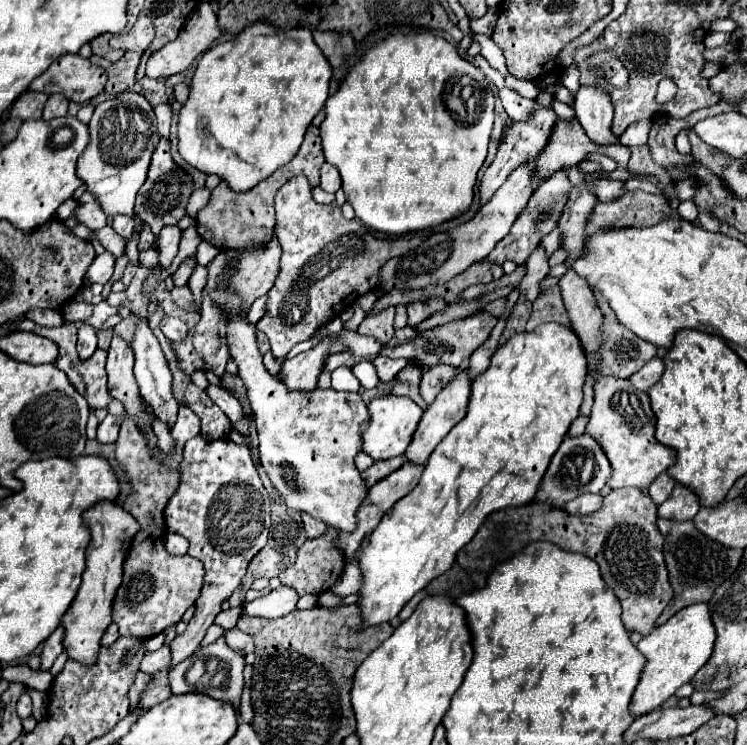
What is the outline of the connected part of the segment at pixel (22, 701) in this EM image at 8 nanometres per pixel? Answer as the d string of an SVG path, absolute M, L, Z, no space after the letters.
M23 693L17 701L17 715L19 719L27 719L31 715L31 697L27 693Z

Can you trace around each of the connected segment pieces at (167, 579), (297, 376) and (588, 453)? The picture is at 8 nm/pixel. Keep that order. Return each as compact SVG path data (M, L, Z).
M109 401L109 413L123 419L119 439L115 443L117 461L127 471L127 477L133 485L133 493L123 503L123 509L129 511L141 525L141 531L133 537L129 557L123 565L123 583L117 591L113 603L113 621L119 625L121 637L153 637L163 633L169 625L181 621L183 613L195 605L199 591L203 587L205 569L201 561L193 557L173 557L163 547L163 537L167 533L163 511L179 487L179 463L183 459L183 445L187 439L200 433L199 417L189 407L179 407L179 417L175 427L171 429L175 441L175 455L169 457L167 453L159 451L161 455L153 457L147 449L147 441L135 423L127 417L123 405L119 401Z
M321 341L317 347L293 357L285 359L283 363L283 383L289 391L311 391L317 387L317 379L323 373L325 359L333 353L345 351L345 345L341 341Z
M581 435L581 437L573 437L573 439L565 437L559 451L551 459L551 465L541 481L541 489L537 491L535 499L549 501L551 505L561 507L569 499L581 495L585 491L599 493L599 489L607 483L609 475L611 475L611 467L609 467L609 461L605 459L605 453L589 435Z

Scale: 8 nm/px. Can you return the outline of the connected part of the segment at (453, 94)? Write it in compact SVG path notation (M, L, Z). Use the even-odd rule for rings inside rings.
M432 31L410 35L394 32L393 35L387 35L385 39L373 43L367 49L367 53L361 55L359 63L355 63L347 71L337 93L329 95L327 105L325 105L327 117L319 127L321 129L323 155L325 155L327 163L331 163L339 169L347 201L353 205L355 215L365 225L373 227L375 231L387 233L387 235L403 235L407 231L419 231L419 229L435 227L443 221L447 221L447 219L453 219L453 217L465 213L469 209L471 201L473 201L473 185L477 181L477 171L487 157L487 143L489 143L489 135L491 135L491 127L493 127L493 103L495 103L495 97L491 93L489 81L483 75L483 71L479 67L471 65L469 61L461 59L459 53L457 53L457 47L451 45L445 37L436 35Z

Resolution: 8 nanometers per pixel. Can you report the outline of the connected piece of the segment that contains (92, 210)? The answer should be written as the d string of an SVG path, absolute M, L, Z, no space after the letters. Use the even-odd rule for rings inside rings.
M83 193L81 195L79 205L73 211L73 217L81 225L85 225L89 229L101 229L101 227L107 225L107 217L105 217L105 213L101 211L101 207L97 205L97 201L95 201L95 197L91 193Z

